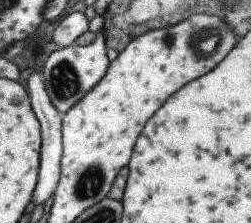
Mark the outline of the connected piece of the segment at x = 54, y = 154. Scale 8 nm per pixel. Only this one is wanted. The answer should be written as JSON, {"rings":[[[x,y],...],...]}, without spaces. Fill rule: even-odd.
{"rings":[[[39,73],[29,75],[27,79],[27,96],[30,107],[40,126],[40,157],[38,160],[38,173],[36,185],[30,202],[33,206],[44,205],[54,193],[60,177],[60,158],[62,155],[61,113],[55,110],[47,96],[44,84]]]}

